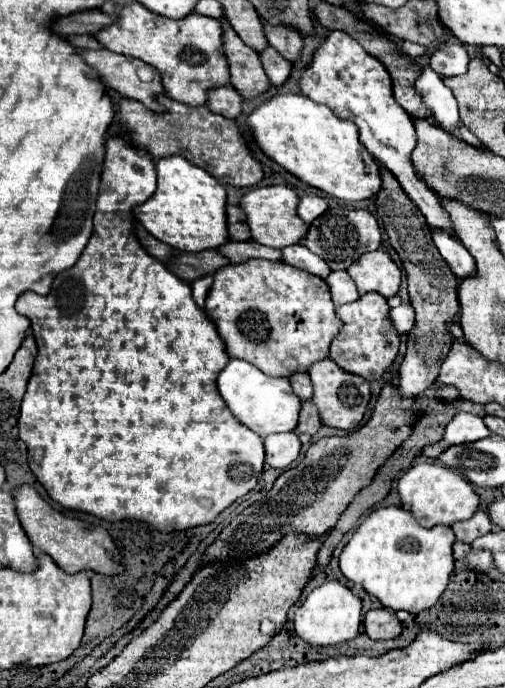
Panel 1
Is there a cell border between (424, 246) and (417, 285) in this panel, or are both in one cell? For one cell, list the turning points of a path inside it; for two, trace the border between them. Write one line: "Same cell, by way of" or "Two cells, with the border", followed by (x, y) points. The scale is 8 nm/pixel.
Same cell, by way of (421, 284)

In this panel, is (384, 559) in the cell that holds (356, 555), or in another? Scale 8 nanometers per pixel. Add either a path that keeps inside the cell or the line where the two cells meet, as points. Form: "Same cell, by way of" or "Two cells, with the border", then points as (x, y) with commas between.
Same cell, by way of (369, 551)

